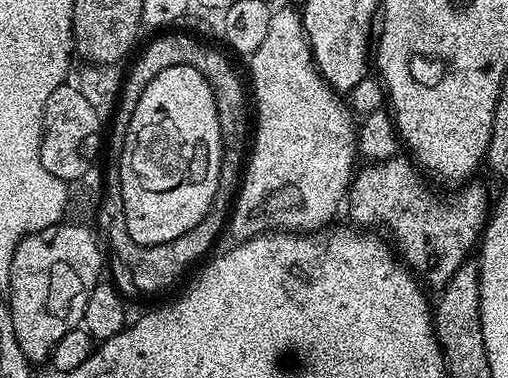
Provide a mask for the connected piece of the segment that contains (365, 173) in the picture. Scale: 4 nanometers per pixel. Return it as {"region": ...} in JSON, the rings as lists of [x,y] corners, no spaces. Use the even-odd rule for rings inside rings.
{"region":[[[397,153],[392,156],[391,159],[382,160],[380,162],[373,162],[371,165],[364,166],[366,167],[362,168],[363,166],[361,166],[359,170],[353,174],[352,181],[346,196],[347,207],[349,206],[348,215],[353,219],[351,222],[360,229],[372,229],[375,228],[372,227],[375,225],[375,223],[385,223],[385,225],[388,226],[390,230],[392,230],[393,240],[391,239],[391,242],[394,244],[395,250],[398,252],[399,258],[402,260],[404,266],[415,272],[415,274],[419,276],[419,278],[423,280],[423,282],[427,284],[429,288],[431,288],[430,286],[436,287],[435,289],[444,288],[445,285],[450,281],[450,277],[454,277],[454,273],[457,271],[457,269],[460,268],[460,266],[469,258],[469,256],[471,256],[468,254],[470,254],[471,251],[473,254],[474,248],[481,242],[484,228],[490,218],[490,199],[488,203],[487,189],[484,188],[482,184],[476,183],[477,181],[468,181],[465,182],[459,189],[453,190],[456,191],[453,193],[453,195],[448,195],[445,197],[445,199],[436,200],[435,193],[432,192],[426,184],[424,184],[425,176],[418,170],[417,164],[413,162],[411,158],[405,157],[403,154]]]}

